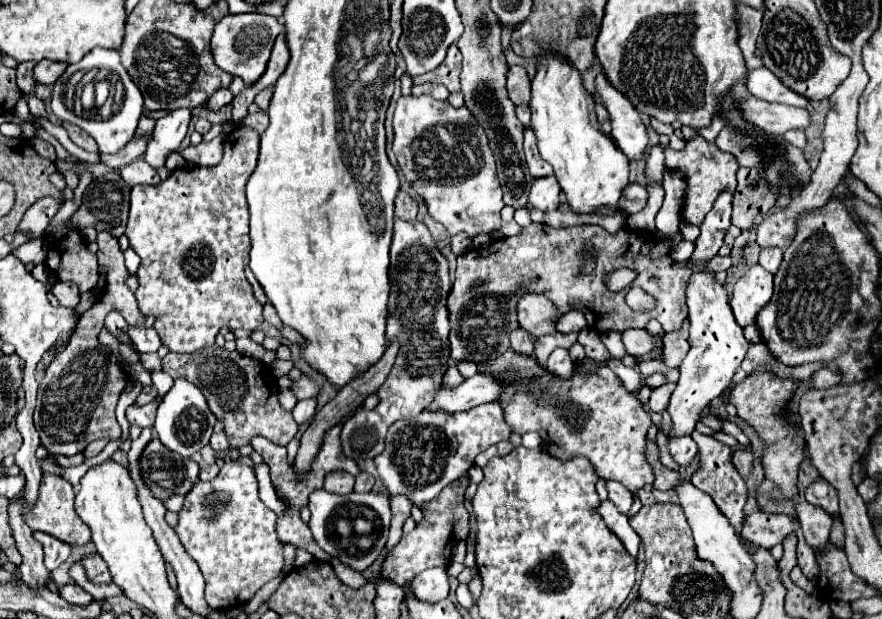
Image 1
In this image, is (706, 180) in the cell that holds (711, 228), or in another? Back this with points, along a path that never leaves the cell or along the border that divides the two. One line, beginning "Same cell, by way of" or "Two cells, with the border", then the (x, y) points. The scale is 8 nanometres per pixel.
Two cells, with the border (699, 227), (701, 222), (704, 222), (705, 216), (712, 210), (716, 199), (722, 193), (731, 193), (732, 195)

